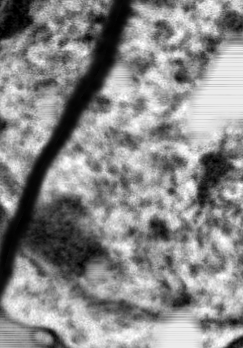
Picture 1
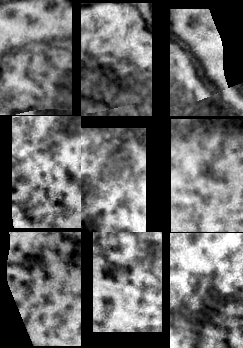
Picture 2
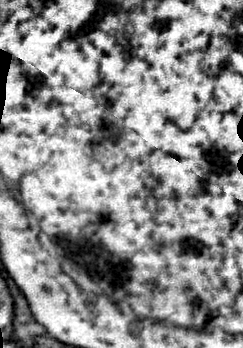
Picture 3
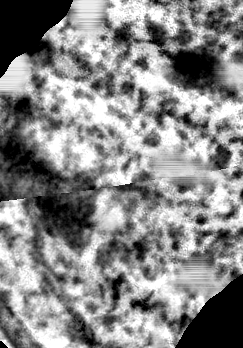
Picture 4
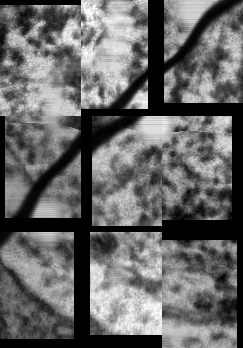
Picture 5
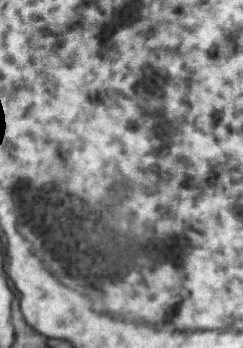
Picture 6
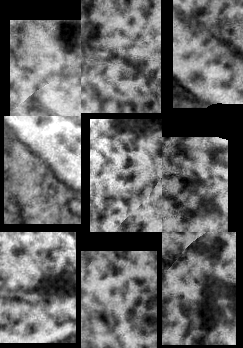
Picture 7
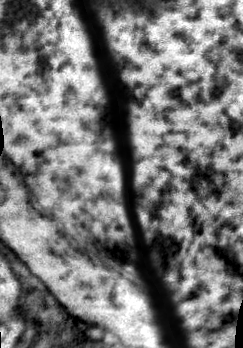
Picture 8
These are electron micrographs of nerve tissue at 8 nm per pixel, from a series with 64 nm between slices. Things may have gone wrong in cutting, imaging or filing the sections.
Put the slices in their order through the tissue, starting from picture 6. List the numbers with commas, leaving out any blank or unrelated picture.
6, 2, 4, 1, 3, 8, 5, 7

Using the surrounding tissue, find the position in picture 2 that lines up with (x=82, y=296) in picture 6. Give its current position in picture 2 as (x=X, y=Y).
(x=88, y=50)

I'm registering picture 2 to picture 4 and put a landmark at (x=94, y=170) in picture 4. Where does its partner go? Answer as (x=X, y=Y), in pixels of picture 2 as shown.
(x=128, y=180)

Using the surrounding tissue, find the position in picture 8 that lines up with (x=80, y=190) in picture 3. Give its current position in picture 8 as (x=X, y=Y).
(x=87, y=172)

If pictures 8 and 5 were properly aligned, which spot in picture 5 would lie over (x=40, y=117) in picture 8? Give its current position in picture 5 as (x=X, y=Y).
(x=16, y=116)

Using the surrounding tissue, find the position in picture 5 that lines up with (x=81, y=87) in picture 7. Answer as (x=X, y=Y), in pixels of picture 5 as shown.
(x=161, y=198)

